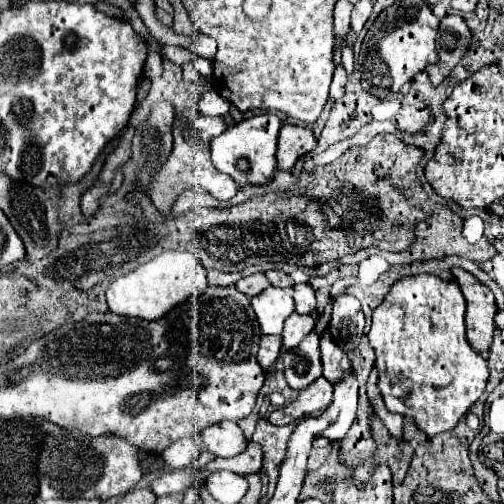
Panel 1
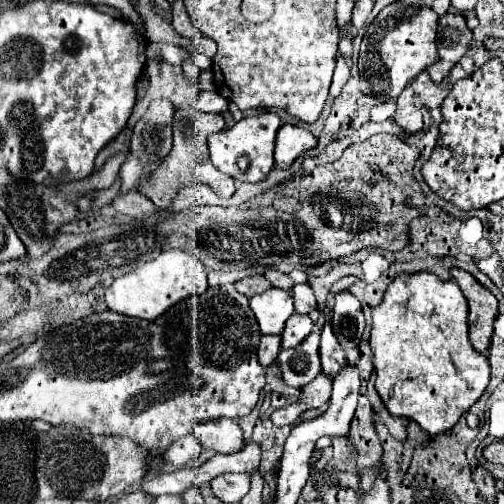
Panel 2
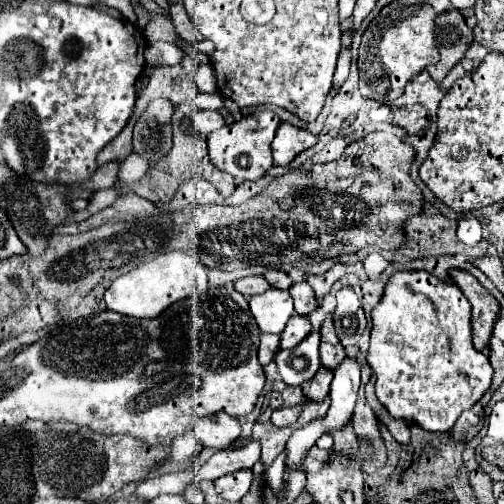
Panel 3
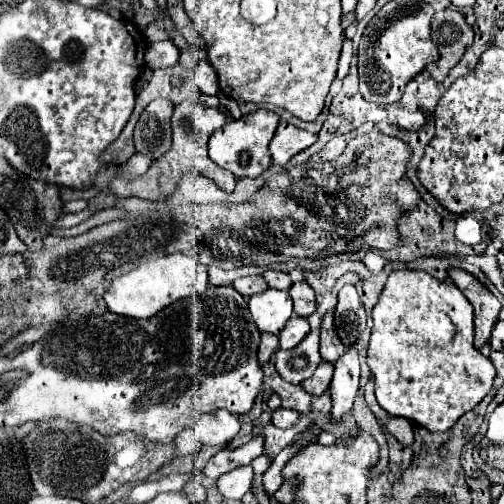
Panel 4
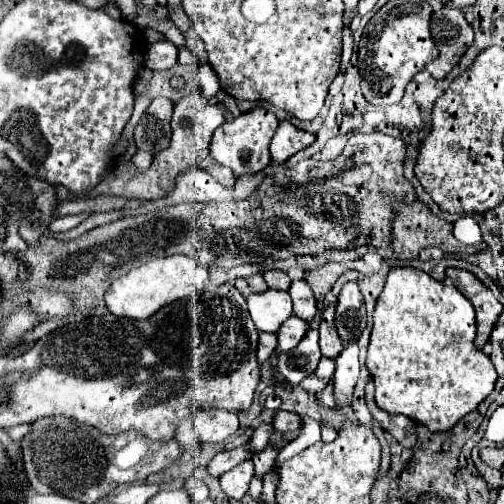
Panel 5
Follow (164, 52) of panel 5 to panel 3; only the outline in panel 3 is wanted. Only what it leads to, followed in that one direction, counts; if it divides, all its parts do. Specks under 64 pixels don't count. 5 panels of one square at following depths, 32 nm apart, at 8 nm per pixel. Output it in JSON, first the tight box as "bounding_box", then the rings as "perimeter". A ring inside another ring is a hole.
{"bounding_box":[144,42,182,66],"perimeter":[[[154,42],[144,52],[148,66],[176,66],[182,60],[182,50],[170,42]]]}

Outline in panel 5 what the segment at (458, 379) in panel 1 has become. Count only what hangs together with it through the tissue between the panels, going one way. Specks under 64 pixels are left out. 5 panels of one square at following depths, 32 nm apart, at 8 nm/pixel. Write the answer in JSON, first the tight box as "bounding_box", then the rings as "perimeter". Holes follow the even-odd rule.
{"bounding_box":[366,266,496,432],"perimeter":[[[396,266],[388,272],[382,294],[374,308],[374,326],[370,334],[366,368],[376,382],[376,404],[388,414],[402,414],[418,424],[428,426],[432,432],[448,432],[458,420],[476,410],[496,384],[496,370],[490,358],[474,346],[476,312],[470,300],[448,282],[434,280],[430,274],[406,266]]]}

